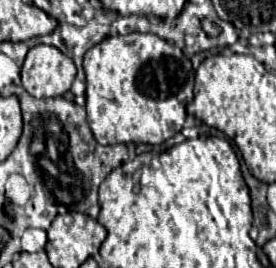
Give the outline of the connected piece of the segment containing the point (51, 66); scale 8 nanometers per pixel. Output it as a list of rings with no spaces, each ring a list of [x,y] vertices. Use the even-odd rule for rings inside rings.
[[[38,44],[28,50],[22,64],[22,86],[34,98],[62,96],[76,78],[76,66],[54,46]]]

